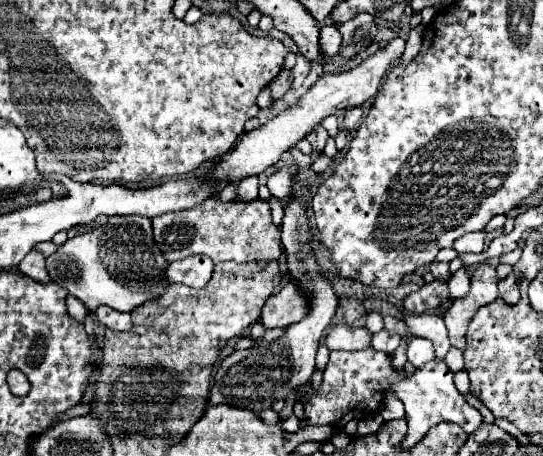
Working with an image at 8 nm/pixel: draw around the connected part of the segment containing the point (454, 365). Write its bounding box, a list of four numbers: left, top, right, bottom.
[444,346,465,373]

